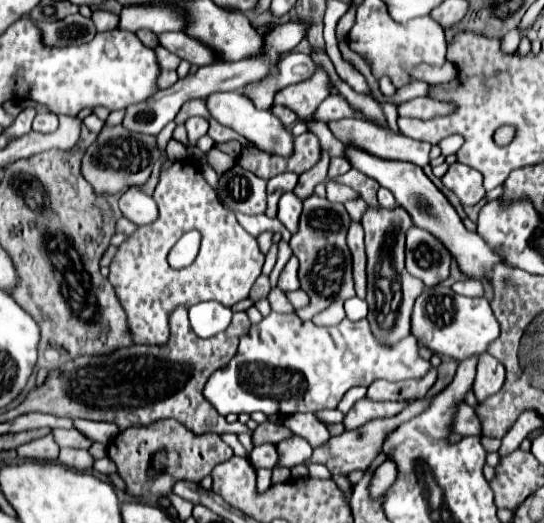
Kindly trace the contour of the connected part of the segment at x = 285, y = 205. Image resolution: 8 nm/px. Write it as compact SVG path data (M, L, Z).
M293 191L283 193L283 197L279 199L279 215L277 217L291 233L295 233L295 229L297 229L301 209L303 209L303 199L297 197Z

